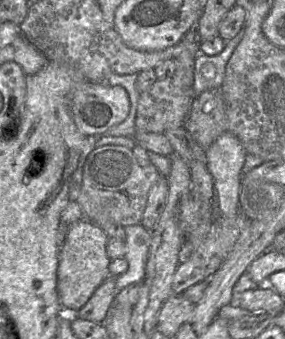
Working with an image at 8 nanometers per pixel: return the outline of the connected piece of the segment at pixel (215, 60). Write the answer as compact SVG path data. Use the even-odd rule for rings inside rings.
M244 27L238 32L238 34L225 41L223 50L216 55L206 55L204 53L198 53L194 60L194 97L198 96L204 91L220 88L224 74L226 70L226 65L243 38Z

